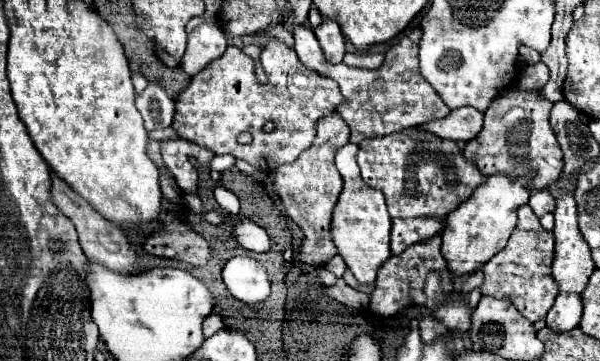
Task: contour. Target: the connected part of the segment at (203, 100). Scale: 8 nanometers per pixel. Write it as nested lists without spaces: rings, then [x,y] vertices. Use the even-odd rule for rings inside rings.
[[[269,37],[257,59],[229,45],[219,59],[199,71],[189,87],[177,95],[177,119],[173,127],[187,141],[209,147],[217,155],[229,153],[271,173],[279,165],[295,161],[313,143],[317,119],[333,113],[341,101],[345,99],[337,83],[309,71],[293,49]],[[267,121],[275,123],[271,133],[263,131]],[[243,131],[253,135],[249,145],[237,141],[237,135]]]

